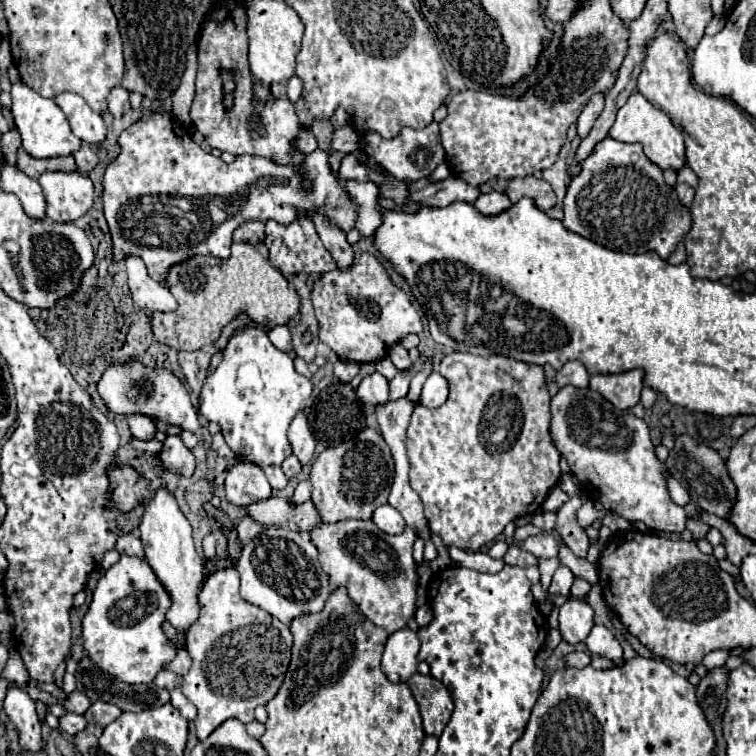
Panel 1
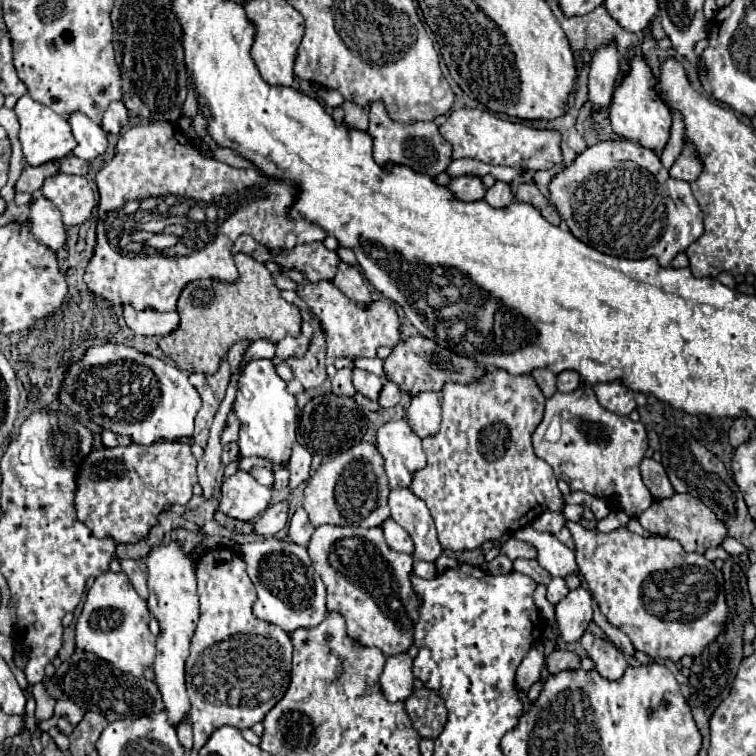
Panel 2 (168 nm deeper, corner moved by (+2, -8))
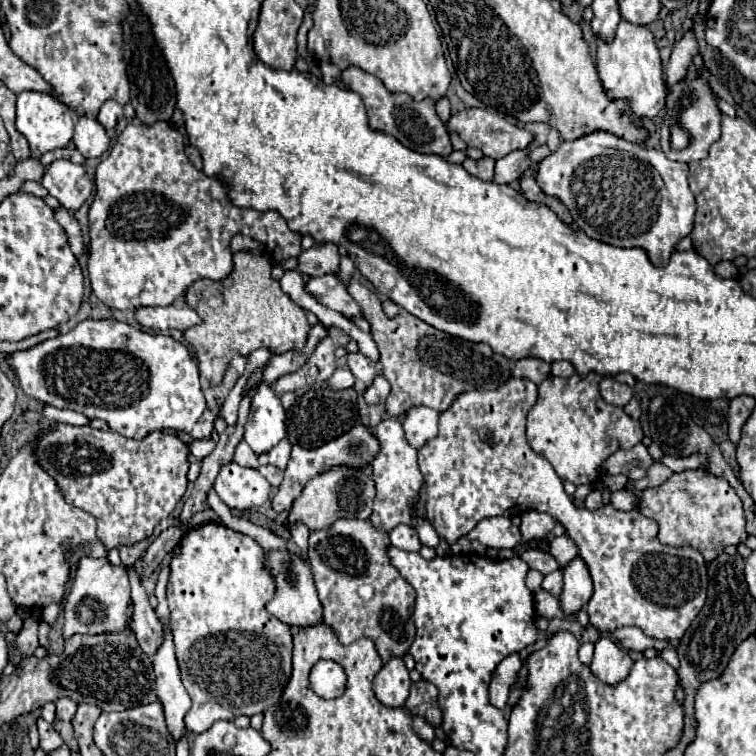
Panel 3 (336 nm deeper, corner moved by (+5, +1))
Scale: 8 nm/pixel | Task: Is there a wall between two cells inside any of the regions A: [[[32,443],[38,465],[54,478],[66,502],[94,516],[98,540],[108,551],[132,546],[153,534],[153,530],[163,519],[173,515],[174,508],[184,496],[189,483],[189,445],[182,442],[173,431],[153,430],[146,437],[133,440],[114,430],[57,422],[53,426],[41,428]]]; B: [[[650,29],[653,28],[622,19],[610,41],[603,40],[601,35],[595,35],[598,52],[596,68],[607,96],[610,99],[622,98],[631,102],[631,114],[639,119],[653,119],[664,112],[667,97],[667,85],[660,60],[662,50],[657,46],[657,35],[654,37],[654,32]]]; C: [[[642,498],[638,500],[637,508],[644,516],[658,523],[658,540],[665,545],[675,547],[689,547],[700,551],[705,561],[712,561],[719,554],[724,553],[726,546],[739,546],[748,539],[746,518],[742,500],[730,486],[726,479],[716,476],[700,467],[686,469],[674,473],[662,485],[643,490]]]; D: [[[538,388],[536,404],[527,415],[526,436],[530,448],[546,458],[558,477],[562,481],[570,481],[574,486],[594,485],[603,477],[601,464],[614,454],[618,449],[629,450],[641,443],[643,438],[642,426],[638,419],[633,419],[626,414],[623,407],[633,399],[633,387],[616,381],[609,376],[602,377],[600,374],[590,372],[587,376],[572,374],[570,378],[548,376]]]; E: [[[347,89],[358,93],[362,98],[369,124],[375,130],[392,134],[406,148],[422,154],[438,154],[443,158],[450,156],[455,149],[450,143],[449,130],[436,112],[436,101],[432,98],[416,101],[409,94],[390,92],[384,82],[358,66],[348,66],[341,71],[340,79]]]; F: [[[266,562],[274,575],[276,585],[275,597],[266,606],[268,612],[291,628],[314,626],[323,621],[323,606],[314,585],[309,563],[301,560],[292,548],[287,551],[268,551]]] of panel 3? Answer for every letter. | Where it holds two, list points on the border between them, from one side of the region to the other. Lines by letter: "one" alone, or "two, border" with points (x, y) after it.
A: one
B: one
C: one
D: two, border (602, 377), (598, 383), (600, 396), (607, 403), (622, 407)
E: one
F: one

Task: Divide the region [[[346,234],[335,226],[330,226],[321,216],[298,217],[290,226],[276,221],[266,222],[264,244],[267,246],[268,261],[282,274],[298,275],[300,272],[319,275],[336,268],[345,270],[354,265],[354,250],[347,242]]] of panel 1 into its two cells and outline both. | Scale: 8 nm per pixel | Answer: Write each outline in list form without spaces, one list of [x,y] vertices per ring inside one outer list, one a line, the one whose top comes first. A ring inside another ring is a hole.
[[[321,216],[311,217],[319,238],[329,253],[333,256],[337,268],[345,270],[354,265],[354,250],[347,242],[346,234],[335,226],[330,226]]]
[[[298,217],[290,226],[283,226],[276,221],[266,222],[264,244],[267,246],[268,261],[282,274],[298,275],[300,272],[319,275],[337,268],[333,256],[325,249],[311,217]]]

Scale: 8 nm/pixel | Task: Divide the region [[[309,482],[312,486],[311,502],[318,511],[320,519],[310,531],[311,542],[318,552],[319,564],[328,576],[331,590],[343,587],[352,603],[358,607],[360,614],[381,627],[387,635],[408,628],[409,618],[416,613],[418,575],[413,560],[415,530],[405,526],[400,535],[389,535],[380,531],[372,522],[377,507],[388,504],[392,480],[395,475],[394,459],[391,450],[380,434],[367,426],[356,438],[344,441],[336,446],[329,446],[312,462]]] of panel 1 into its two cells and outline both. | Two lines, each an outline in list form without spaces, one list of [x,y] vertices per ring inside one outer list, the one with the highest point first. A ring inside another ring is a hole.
[[[367,426],[356,438],[326,448],[312,464],[308,479],[312,486],[311,502],[322,521],[372,520],[377,507],[388,504],[395,475],[394,459],[379,429],[373,431]]]
[[[345,519],[336,523],[319,521],[310,531],[311,542],[318,552],[319,564],[328,576],[331,590],[343,587],[349,594],[352,603],[358,607],[360,614],[381,627],[387,635],[408,628],[409,618],[416,613],[418,575],[413,560],[413,545],[416,539],[415,530],[405,526],[400,535],[389,535],[380,531],[372,520]]]

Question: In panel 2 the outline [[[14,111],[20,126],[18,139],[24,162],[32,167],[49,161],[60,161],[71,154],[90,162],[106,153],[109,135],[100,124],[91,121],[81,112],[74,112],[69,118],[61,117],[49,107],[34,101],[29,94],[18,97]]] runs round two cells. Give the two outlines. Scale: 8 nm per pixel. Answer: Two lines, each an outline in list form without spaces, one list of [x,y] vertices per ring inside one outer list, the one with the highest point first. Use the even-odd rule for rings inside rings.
[[[29,94],[18,97],[14,111],[19,121],[18,139],[26,164],[36,167],[49,161],[60,161],[72,154],[77,140],[73,137],[67,118],[57,115],[42,103],[37,103]]]
[[[74,112],[69,115],[67,122],[72,130],[73,137],[77,140],[77,146],[72,154],[85,161],[92,161],[106,153],[109,135],[87,115]]]

